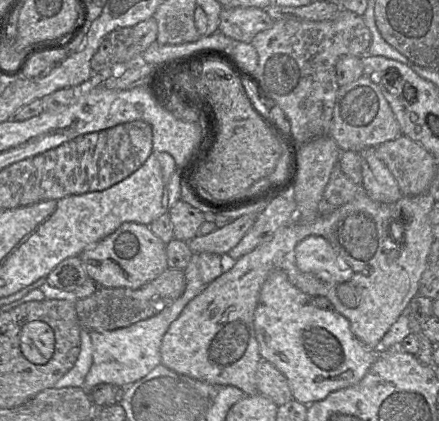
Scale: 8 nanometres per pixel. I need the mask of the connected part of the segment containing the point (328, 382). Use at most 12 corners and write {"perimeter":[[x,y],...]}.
{"perimeter":[[282,270],[254,312],[261,360],[305,405],[379,355]]}

